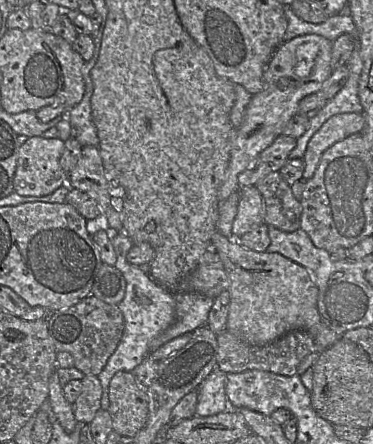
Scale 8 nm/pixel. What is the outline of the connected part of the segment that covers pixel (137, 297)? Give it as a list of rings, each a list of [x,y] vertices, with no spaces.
[[[111,232],[111,242],[116,254],[116,262],[113,266],[123,274],[126,281],[126,290],[123,300],[118,304],[124,319],[122,337],[117,348],[109,357],[105,367],[97,376],[102,387],[100,408],[103,410],[108,410],[109,408],[109,384],[112,377],[118,371],[133,371],[148,355],[165,343],[185,333],[192,333],[195,329],[206,325],[209,311],[214,302],[214,298],[196,292],[172,293],[156,283],[148,274],[147,269],[144,266],[130,264],[127,261],[127,254],[132,248],[133,242],[124,232]]]

